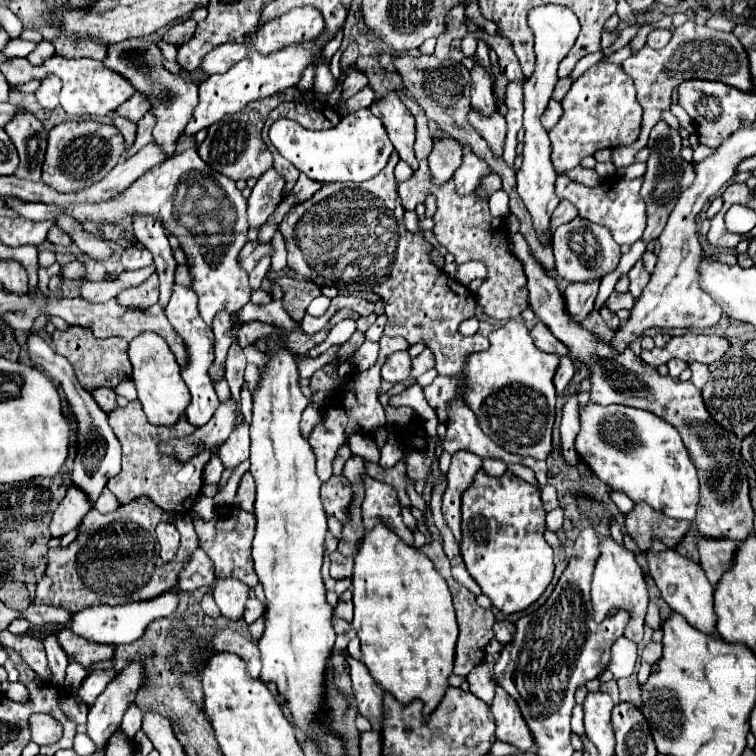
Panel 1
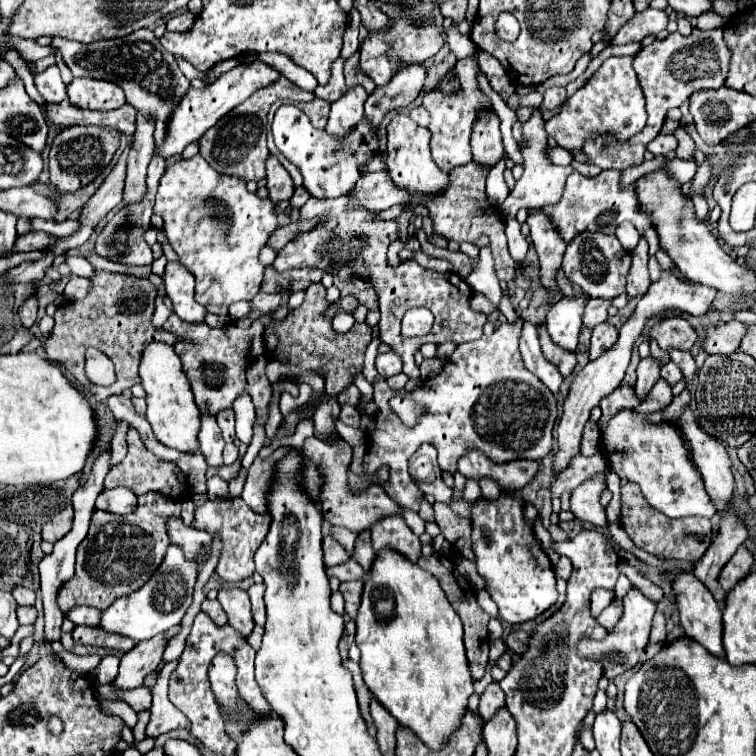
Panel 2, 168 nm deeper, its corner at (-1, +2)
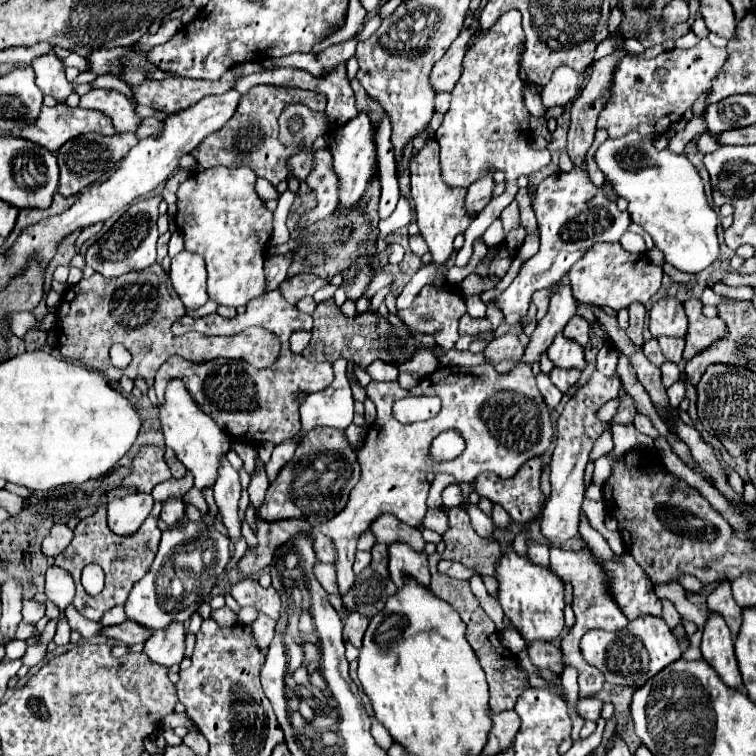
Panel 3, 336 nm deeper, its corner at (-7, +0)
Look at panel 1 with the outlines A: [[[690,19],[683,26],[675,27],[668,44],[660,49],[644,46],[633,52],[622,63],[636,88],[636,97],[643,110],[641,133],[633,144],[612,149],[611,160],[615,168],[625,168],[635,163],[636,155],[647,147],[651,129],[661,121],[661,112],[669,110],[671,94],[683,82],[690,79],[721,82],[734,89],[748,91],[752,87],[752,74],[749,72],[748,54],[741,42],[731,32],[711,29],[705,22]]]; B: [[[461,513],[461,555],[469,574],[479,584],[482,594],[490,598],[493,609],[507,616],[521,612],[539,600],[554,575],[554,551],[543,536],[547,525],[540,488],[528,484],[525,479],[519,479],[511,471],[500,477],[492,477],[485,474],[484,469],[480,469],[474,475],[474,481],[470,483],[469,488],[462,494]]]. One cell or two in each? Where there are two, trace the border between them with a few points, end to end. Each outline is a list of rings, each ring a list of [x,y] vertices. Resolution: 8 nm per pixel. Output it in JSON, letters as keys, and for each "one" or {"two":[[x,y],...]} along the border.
{"A":"one","B":"one"}

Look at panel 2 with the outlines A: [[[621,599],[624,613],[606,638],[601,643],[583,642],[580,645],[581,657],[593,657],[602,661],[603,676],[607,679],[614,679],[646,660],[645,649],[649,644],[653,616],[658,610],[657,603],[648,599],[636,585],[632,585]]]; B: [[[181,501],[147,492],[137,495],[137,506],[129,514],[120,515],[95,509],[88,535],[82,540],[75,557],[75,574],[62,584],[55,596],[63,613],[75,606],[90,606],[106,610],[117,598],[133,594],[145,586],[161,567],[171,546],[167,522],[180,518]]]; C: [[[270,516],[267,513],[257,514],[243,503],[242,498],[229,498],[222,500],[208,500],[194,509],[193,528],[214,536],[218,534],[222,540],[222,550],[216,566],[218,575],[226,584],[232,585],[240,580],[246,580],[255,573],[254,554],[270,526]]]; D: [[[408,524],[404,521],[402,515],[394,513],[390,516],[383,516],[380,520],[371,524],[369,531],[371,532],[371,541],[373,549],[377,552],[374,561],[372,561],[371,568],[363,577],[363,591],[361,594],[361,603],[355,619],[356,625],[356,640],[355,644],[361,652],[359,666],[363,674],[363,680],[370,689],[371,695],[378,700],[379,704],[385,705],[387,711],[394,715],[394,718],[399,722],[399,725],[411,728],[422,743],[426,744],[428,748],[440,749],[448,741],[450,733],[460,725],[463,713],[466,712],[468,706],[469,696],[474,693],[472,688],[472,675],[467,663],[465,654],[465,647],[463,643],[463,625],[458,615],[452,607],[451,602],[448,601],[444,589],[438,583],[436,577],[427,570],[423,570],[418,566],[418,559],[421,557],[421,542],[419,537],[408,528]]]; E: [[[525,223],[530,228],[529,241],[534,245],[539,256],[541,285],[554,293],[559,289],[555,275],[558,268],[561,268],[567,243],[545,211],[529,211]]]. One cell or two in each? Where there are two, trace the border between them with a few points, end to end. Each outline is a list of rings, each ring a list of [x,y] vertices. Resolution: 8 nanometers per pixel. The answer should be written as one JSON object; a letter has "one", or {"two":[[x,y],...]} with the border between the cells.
{"A":"one","B":"one","C":"one","D":{"two":[[377,552],[384,547],[391,547],[416,563]]},"E":"one"}

